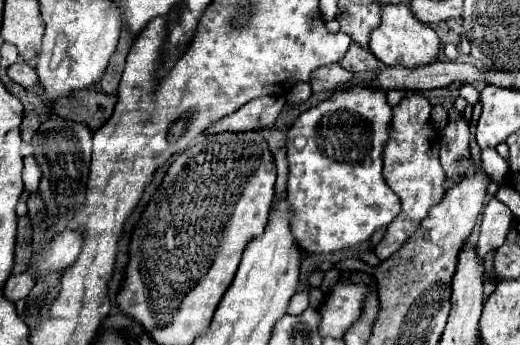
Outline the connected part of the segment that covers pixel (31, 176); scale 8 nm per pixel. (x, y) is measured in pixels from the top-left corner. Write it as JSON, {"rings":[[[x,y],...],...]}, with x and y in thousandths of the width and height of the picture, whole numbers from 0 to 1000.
{"rings":[[[50,455],[46,461],[46,496],[42,496],[42,525],[46,525],[46,554],[50,559],[69,559],[73,554],[73,530],[77,530],[77,484],[69,472],[65,455]]]}

